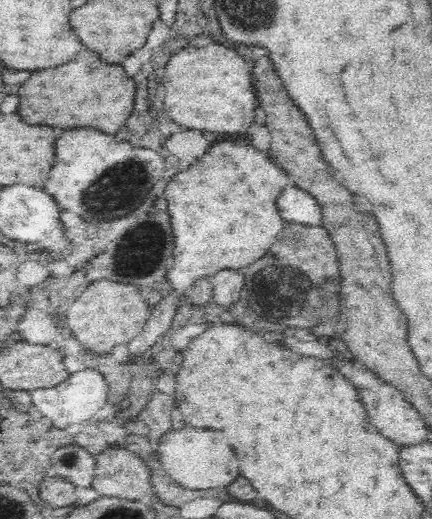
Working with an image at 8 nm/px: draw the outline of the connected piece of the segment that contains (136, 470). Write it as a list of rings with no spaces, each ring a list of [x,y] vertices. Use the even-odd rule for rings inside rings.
[[[115,446],[103,450],[95,460],[95,478],[91,487],[102,496],[142,500],[152,492],[152,474],[145,457]]]

